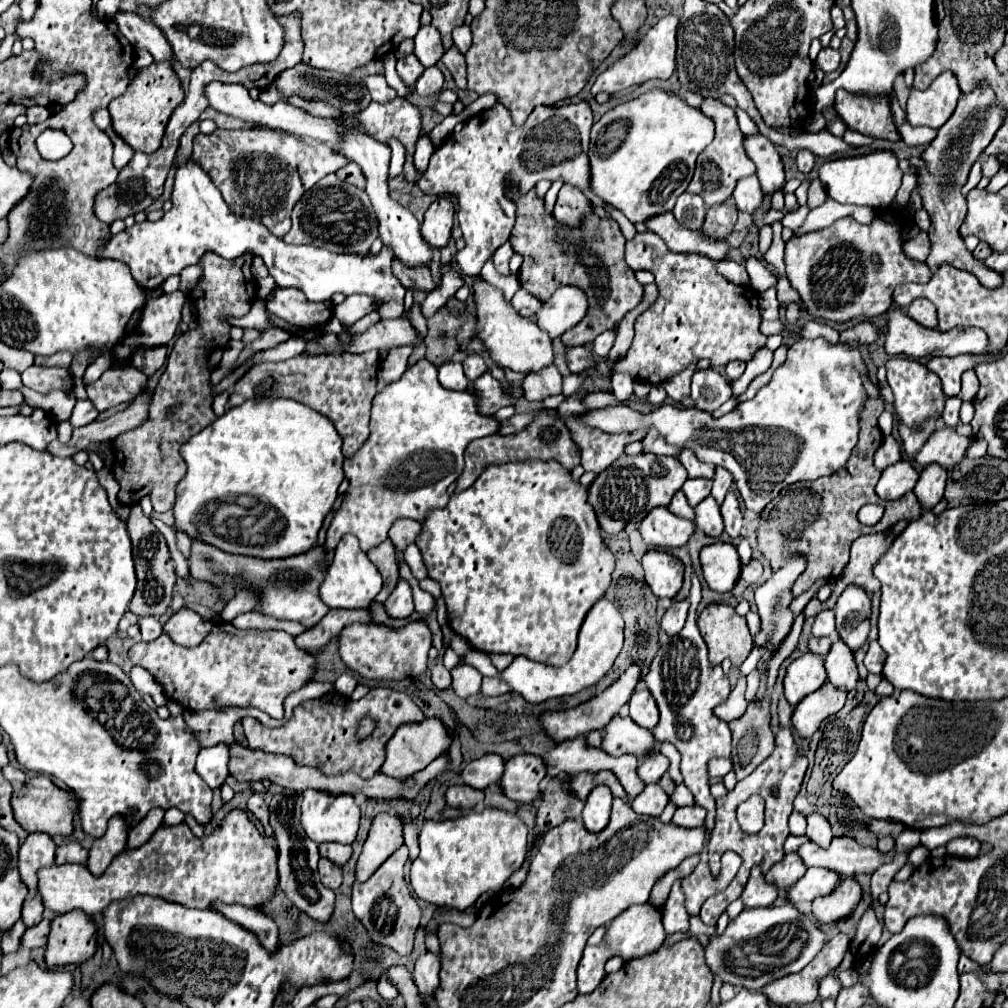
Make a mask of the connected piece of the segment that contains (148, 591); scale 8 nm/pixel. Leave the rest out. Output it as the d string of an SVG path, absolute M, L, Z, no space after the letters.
M140 504L130 506L126 528L132 540L132 554L136 560L136 576L138 576L138 588L136 588L136 596L132 598L130 610L138 616L148 616L148 614L162 616L172 602L172 588L176 584L176 572L174 572L174 562L170 558L168 544L164 536L156 530L156 526L150 522L150 518L142 514Z

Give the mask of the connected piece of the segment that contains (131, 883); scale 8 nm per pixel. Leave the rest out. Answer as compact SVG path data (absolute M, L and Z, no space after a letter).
M230 810L222 824L212 830L212 834L196 838L186 822L176 826L162 824L152 838L142 844L140 848L126 848L122 850L108 870L102 876L94 876L86 864L64 864L64 866L50 866L38 872L38 894L44 900L44 906L56 914L66 914L72 910L82 910L90 916L102 914L112 902L124 900L136 894L150 894L150 896L164 896L166 900L176 900L188 908L212 908L214 902L224 904L242 904L242 906L260 906L276 894L280 876L278 876L278 848L270 836L260 832L256 824L248 818L244 810Z

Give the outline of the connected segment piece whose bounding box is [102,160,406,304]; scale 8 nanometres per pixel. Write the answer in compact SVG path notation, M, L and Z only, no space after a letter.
M192 160L178 166L176 180L174 180L174 192L172 192L172 210L166 212L162 216L162 220L158 220L158 222L146 222L146 224L142 222L142 224L134 224L132 228L122 230L120 234L116 234L104 246L102 256L126 262L130 266L132 276L138 282L138 286L146 288L146 290L154 290L154 288L160 288L162 282L170 274L180 274L182 268L186 268L190 264L196 264L200 260L200 256L204 252L208 252L208 250L212 250L212 252L216 252L216 254L220 254L224 258L236 258L236 256L240 256L244 252L252 252L254 256L262 256L262 260L268 266L270 274L274 276L276 284L300 288L310 302L326 302L336 292L340 292L344 296L366 294L366 296L374 298L378 304L384 304L384 302L390 302L390 300L404 302L404 292L406 290L390 270L390 264L392 264L392 248L390 246L382 246L382 250L378 254L368 252L368 254L338 254L338 256L332 256L334 252L330 252L326 248L318 248L318 246L310 246L310 244L302 244L302 246L284 244L284 240L270 234L264 228L264 224L260 224L256 220L248 220L244 216L236 216L228 208L228 204L224 202L222 194L212 184L210 176L200 166L196 166Z

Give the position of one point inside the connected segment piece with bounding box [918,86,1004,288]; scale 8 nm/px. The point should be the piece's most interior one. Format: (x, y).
(950, 157)

